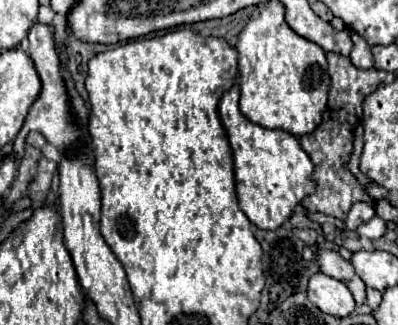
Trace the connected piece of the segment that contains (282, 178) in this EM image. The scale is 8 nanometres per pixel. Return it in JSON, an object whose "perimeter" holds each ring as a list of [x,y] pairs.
{"perimeter":[[[232,86],[232,90],[222,96],[218,112],[234,154],[236,196],[242,212],[260,230],[280,228],[292,216],[302,198],[312,194],[316,188],[316,182],[312,180],[314,164],[310,162],[310,156],[300,148],[296,136],[250,122],[238,108],[238,86]]]}

